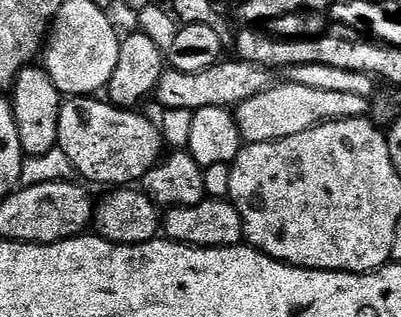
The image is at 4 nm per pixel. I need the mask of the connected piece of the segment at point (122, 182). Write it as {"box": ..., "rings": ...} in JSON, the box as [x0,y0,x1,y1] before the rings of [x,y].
{"box":[57,96,166,188],"rings":[[[74,96],[61,105],[57,149],[65,152],[73,171],[81,179],[86,178],[87,183],[108,184],[110,188],[135,185],[144,179],[150,168],[160,163],[166,150],[164,135],[155,121],[143,118],[138,114],[140,112],[122,109],[109,101],[98,99]]]}

